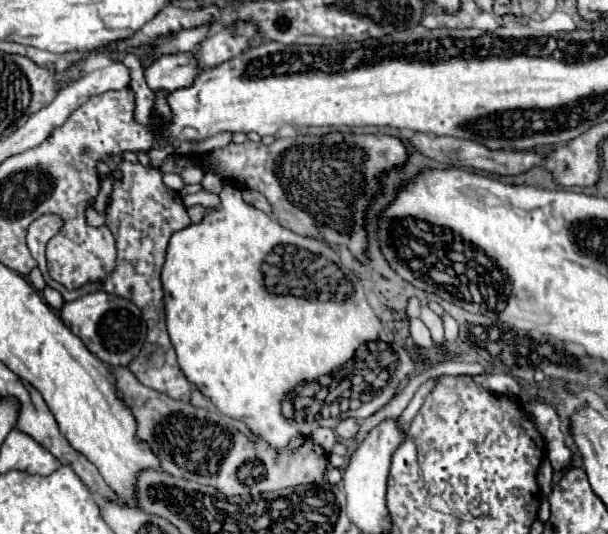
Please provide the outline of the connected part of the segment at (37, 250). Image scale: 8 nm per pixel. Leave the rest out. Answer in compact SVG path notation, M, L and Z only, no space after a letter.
M47 214L47 216L37 218L37 220L31 224L29 232L27 232L27 246L29 246L31 254L33 254L33 258L37 260L39 270L43 272L43 278L45 278L47 286L57 288L57 290L63 294L63 298L69 302L69 290L49 278L49 274L47 274L47 262L45 262L45 246L47 246L47 242L59 232L61 226L63 226L63 220L61 220L59 216L55 216L55 214Z

